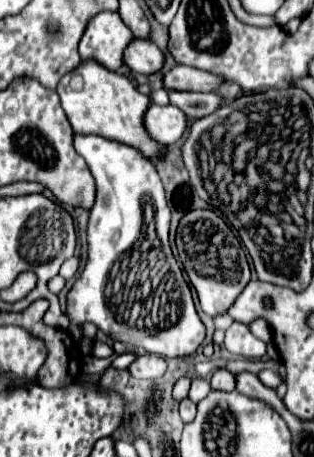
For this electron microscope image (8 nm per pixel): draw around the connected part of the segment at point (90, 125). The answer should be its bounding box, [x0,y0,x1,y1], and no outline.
[57,61,167,165]

